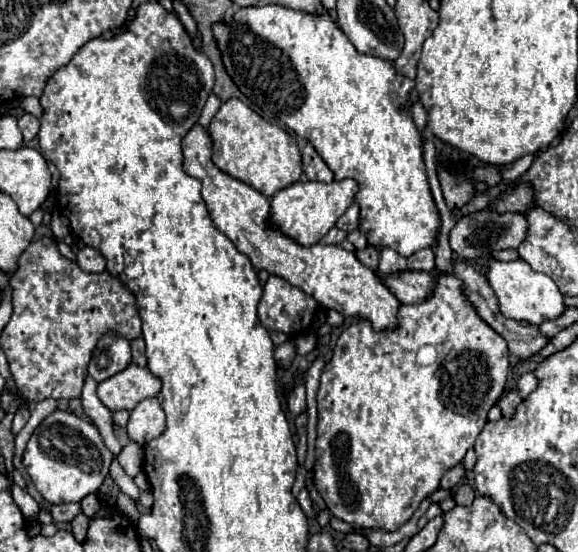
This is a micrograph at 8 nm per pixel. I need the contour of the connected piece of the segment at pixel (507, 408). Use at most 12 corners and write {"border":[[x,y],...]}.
{"border":[[509,392],[499,400],[501,416],[513,416],[521,404],[517,392]]}

